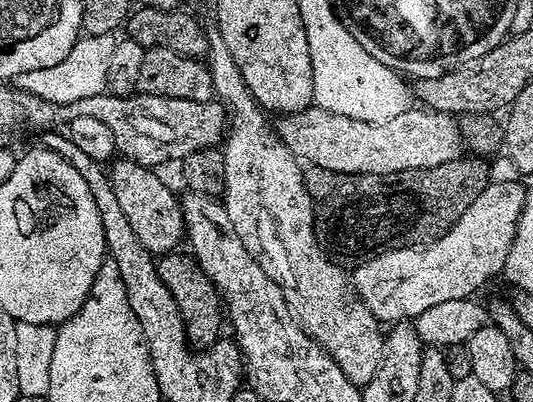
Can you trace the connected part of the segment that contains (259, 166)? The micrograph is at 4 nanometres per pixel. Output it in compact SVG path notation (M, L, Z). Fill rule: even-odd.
M216 34L209 36L207 67L214 97L225 105L231 117L231 131L223 140L223 203L239 242L247 246L253 261L280 286L301 327L328 352L349 381L358 386L371 382L385 357L386 333L362 303L347 272L336 264L336 259L329 260L330 253L317 235L313 199L305 185L302 165L290 148L277 139L274 129L265 125L266 113L249 93L223 38Z

